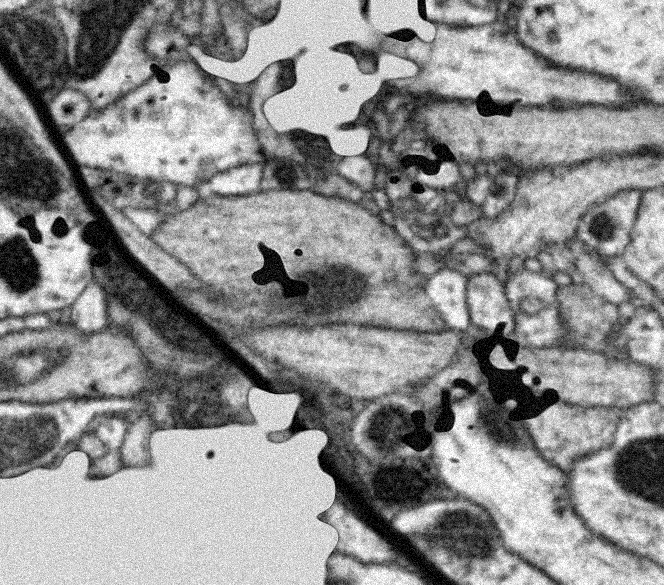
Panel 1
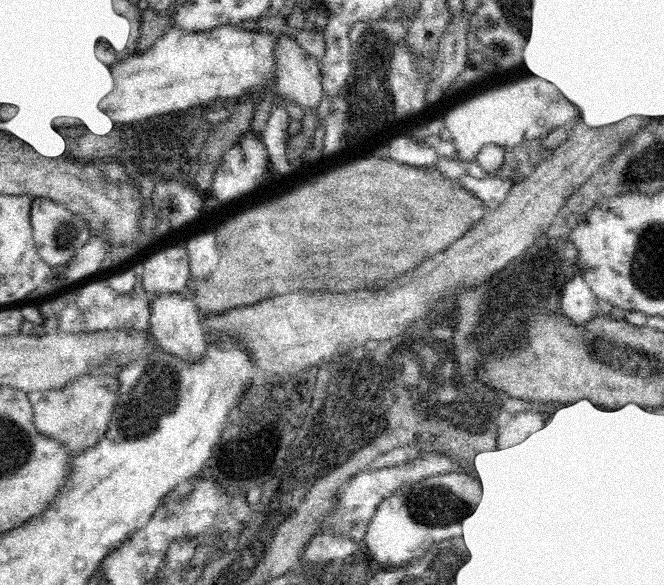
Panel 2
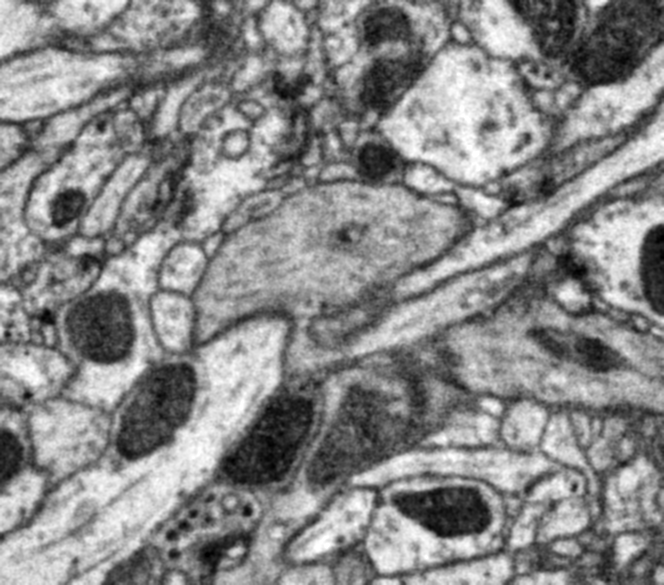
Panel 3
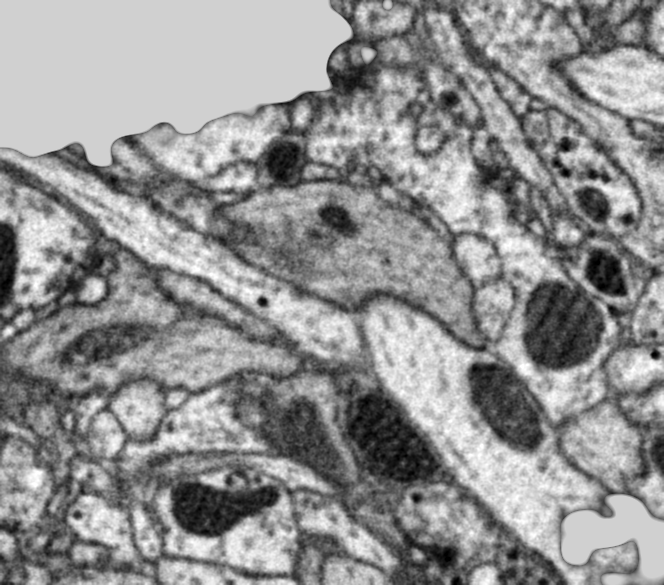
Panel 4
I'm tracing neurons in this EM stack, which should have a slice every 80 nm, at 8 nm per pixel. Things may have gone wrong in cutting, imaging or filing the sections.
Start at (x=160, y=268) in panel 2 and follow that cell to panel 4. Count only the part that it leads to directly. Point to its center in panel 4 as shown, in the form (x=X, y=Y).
(x=474, y=255)

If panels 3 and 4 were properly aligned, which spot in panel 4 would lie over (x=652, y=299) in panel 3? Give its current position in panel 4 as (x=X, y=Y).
(x=11, y=299)

